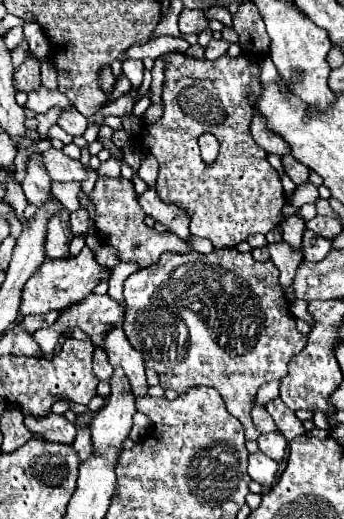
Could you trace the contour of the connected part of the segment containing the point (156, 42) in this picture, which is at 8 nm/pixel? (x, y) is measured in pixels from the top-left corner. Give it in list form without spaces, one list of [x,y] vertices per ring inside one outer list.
[[[162,35],[162,37],[156,37],[152,41],[148,41],[146,45],[138,45],[138,47],[132,47],[128,49],[128,59],[158,59],[160,55],[166,55],[166,53],[184,53],[186,49],[190,47],[190,43],[182,37],[168,37],[168,35]]]

